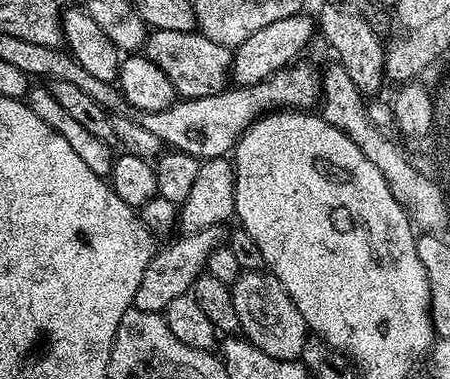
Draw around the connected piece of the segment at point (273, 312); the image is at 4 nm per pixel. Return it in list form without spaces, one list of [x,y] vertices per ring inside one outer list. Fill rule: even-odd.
[[[259,269],[244,270],[232,282],[231,294],[240,332],[246,340],[270,358],[291,361],[299,357],[307,338],[307,328],[301,313],[277,278]]]

